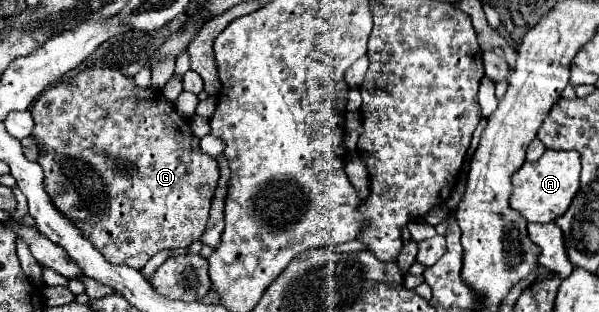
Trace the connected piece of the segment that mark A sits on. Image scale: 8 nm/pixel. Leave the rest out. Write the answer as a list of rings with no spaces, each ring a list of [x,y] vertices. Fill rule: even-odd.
[[[547,149],[539,161],[525,161],[523,167],[513,175],[513,193],[511,207],[519,211],[527,221],[549,223],[561,217],[573,197],[579,191],[579,173],[581,173],[581,155],[577,151],[553,151]]]

